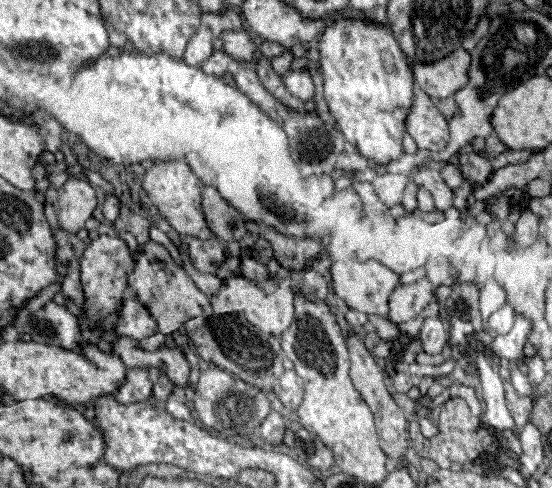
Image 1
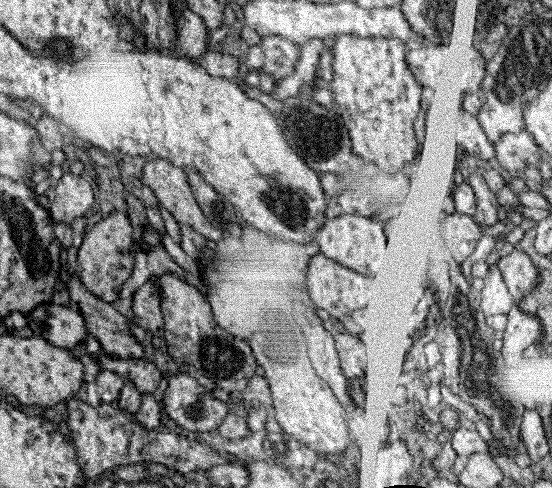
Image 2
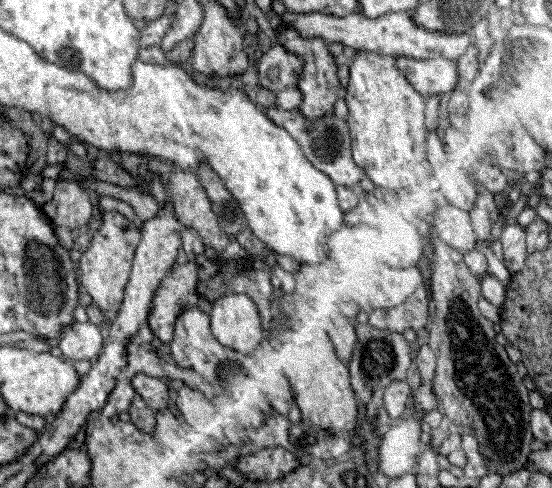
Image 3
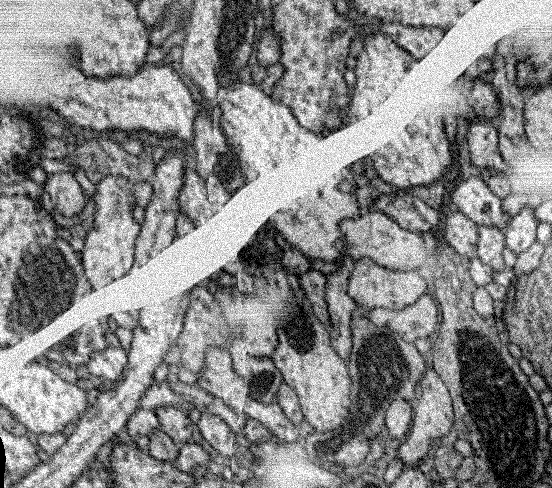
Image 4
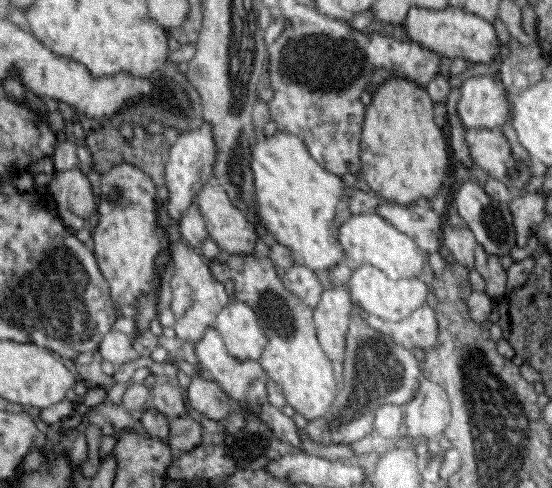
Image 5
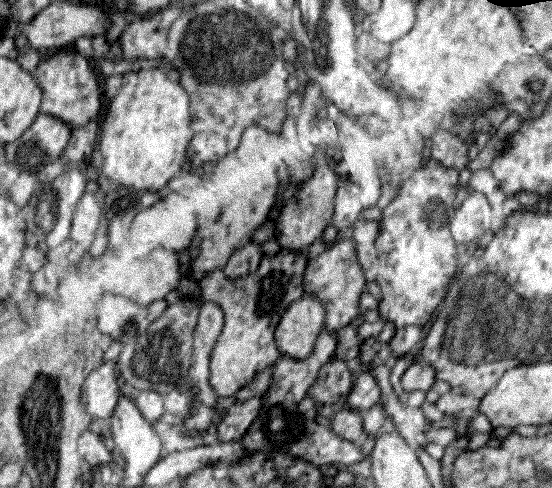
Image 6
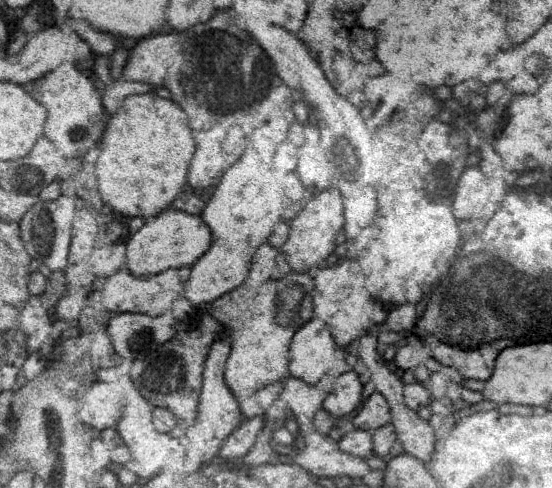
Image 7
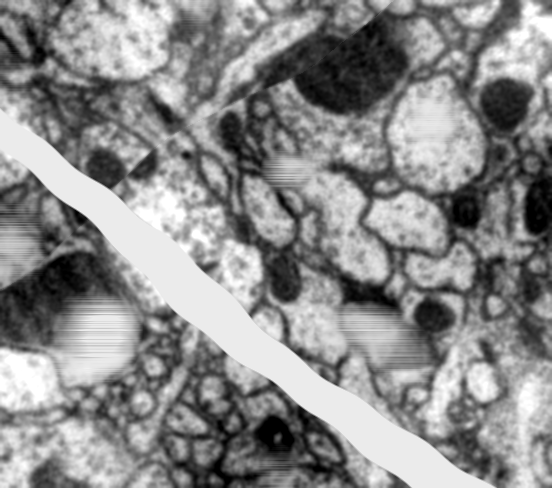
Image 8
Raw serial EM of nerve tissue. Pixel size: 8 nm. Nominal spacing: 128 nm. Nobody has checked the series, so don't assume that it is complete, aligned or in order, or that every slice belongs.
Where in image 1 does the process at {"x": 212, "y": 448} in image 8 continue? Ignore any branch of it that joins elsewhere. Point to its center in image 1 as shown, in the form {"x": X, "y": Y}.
{"x": 178, "y": 404}

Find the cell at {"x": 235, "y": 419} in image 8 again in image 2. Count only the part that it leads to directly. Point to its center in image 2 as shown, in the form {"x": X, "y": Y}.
{"x": 233, "y": 427}

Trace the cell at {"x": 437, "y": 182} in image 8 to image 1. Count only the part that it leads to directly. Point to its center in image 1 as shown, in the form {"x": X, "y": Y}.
{"x": 368, "y": 84}

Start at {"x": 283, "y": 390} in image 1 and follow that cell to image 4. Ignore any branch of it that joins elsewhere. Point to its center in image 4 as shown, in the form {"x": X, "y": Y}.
{"x": 287, "y": 399}

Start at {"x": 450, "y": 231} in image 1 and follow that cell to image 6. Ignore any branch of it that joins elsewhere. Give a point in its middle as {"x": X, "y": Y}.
{"x": 85, "y": 223}

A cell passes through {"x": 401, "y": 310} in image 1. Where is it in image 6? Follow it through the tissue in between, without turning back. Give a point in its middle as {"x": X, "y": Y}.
{"x": 123, "y": 320}

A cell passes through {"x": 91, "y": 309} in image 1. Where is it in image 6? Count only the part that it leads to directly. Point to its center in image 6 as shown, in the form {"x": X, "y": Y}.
{"x": 411, "y": 265}

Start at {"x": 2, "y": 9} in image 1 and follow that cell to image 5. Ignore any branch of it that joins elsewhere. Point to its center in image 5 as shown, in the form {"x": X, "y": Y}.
{"x": 106, "y": 27}

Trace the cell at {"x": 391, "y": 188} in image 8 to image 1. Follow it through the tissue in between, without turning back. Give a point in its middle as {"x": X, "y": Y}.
{"x": 320, "y": 189}

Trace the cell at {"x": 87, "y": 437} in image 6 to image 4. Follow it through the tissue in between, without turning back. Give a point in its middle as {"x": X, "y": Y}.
{"x": 467, "y": 470}

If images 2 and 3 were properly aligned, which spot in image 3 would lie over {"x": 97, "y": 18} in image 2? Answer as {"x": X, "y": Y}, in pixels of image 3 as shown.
{"x": 105, "y": 27}

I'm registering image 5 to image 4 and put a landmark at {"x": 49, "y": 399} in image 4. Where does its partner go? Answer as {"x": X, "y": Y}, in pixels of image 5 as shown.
{"x": 42, "y": 375}

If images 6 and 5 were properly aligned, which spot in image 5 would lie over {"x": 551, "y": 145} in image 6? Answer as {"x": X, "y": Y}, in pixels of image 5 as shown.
{"x": 0, "y": 123}

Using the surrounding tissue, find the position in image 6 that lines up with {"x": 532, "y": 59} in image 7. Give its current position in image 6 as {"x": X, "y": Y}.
{"x": 531, "y": 80}

